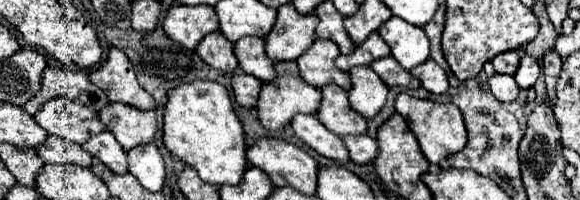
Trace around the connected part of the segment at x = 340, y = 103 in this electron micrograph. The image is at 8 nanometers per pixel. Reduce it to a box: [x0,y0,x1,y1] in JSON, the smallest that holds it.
[317,84,367,136]

